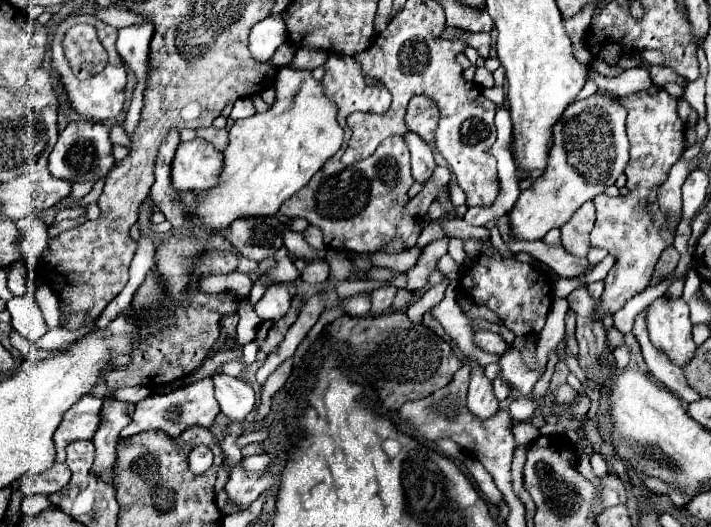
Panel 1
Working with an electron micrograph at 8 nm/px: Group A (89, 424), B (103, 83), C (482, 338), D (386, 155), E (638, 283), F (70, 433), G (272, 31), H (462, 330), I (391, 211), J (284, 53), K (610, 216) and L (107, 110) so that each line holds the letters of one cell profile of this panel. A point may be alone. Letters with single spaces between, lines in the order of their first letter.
A F
B L
C
D I
E K
G
H
J

